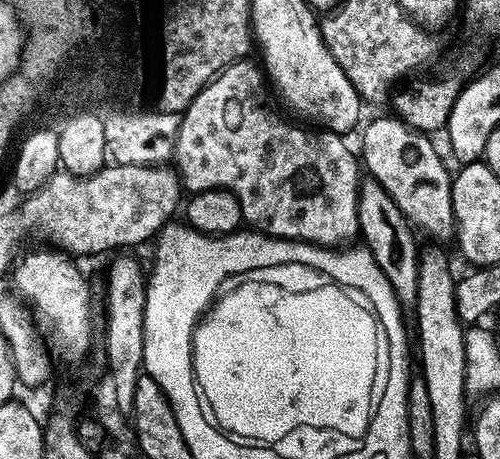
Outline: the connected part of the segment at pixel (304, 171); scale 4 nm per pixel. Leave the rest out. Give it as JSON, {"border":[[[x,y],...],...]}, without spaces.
{"border":[[[248,58],[236,60],[223,68],[184,109],[174,141],[174,169],[181,184],[192,194],[215,188],[232,192],[240,203],[243,223],[266,236],[321,246],[351,245],[360,234],[358,194],[362,168],[357,157],[352,157],[351,150],[344,145],[343,135],[295,128],[268,108],[264,101],[265,73],[250,61]]]}

